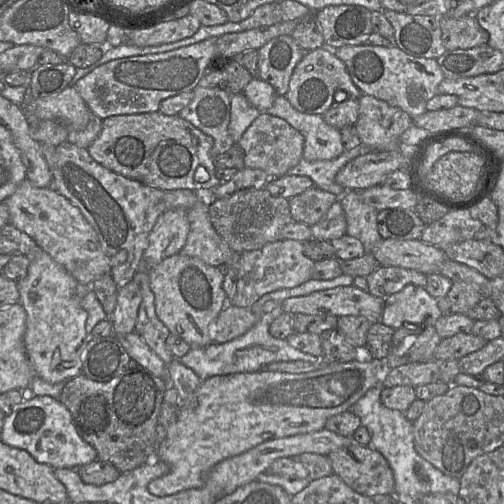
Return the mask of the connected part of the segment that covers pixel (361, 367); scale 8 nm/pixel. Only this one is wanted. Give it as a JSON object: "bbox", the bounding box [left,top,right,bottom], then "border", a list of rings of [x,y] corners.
{"bbox":[148,355,382,496],"border":[[[365,355],[350,362],[330,363],[322,369],[305,373],[269,370],[212,376],[203,380],[197,390],[197,406],[193,410],[179,409],[177,421],[170,426],[166,438],[159,443],[157,458],[166,463],[170,472],[152,480],[148,491],[155,496],[168,496],[201,487],[212,468],[242,454],[264,441],[321,430],[326,421],[351,407],[380,381],[382,363]]]}

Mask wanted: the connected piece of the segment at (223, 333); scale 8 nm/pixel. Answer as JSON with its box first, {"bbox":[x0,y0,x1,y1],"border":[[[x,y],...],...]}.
{"bbox":[209,305,257,343],"border":[[[226,305],[209,325],[212,343],[225,343],[244,335],[257,322],[257,316],[249,308]]]}

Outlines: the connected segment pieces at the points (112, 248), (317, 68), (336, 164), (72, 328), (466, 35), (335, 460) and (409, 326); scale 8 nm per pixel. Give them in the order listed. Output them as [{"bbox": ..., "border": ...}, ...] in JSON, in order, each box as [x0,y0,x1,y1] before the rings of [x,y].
[{"bbox":[51,141,174,370],"border":[[[68,141],[56,146],[55,151],[57,161],[51,169],[52,187],[80,210],[95,230],[106,256],[111,258],[120,250],[127,252],[126,261],[112,267],[111,276],[118,288],[124,287],[132,280],[140,284],[142,302],[134,332],[160,357],[167,370],[174,359],[167,346],[170,331],[156,315],[155,297],[150,289],[148,275],[140,273],[149,234],[158,217],[165,211],[164,191],[112,172],[97,163],[85,148]]]},{"bbox":[286,47,362,115],"border":[[[322,47],[304,53],[291,75],[286,98],[300,112],[323,115],[333,106],[334,95],[338,91],[343,91],[354,99],[359,99],[362,95],[351,80],[345,64],[335,56],[333,50]]]},{"bbox":[288,144,369,197],"border":[[[360,144],[356,148],[345,150],[332,160],[308,161],[302,158],[288,174],[309,177],[314,182],[314,186],[340,197],[344,189],[335,182],[337,173],[351,160],[369,151],[365,145]]]},{"bbox":[17,248,90,384],"border":[[[39,248],[29,258],[28,273],[24,279],[17,282],[19,303],[27,314],[25,350],[37,377],[53,384],[66,382],[82,374],[84,350],[90,340],[85,328],[88,313],[81,306],[81,297],[77,290],[79,283],[73,276]]]},{"bbox":[439,16,489,50],"border":[[[476,16],[439,18],[441,39],[446,50],[469,49],[487,44],[489,33],[481,27]]]},{"bbox":[328,441,395,497],"border":[[[354,441],[328,454],[333,473],[350,488],[367,497],[395,493],[393,471],[385,457],[371,446]]]},{"bbox":[381,285,442,330],"border":[[[406,285],[384,300],[381,322],[394,330],[420,330],[434,326],[442,316],[436,298],[423,287]]]}]

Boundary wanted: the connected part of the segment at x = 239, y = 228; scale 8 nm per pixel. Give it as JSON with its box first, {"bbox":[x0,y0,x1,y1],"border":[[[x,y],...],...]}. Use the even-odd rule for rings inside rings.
{"bbox":[209,188,293,253],"border":[[[266,188],[244,189],[209,205],[211,223],[218,235],[235,253],[262,248],[282,239],[282,230],[293,222],[288,199],[271,195]]]}

